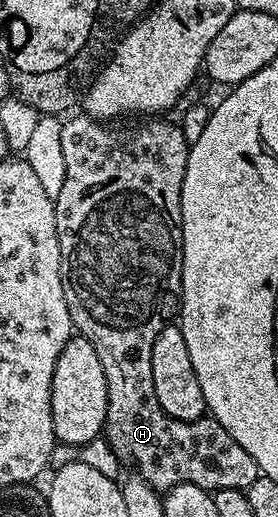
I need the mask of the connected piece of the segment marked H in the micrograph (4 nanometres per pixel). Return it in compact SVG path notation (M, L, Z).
M79 113L75 119L66 119L60 133L60 145L64 149L64 169L66 180L64 189L60 189L60 197L54 200L56 213L56 237L60 241L60 269L62 270L62 284L64 297L68 301L68 313L74 322L74 330L83 335L96 349L96 357L100 357L100 365L104 365L104 377L108 385L108 409L106 410L106 425L104 437L110 442L112 449L123 461L131 459L133 470L148 481L160 493L181 483L191 483L208 492L215 492L219 487L246 488L256 481L260 474L256 461L236 445L236 437L224 429L212 417L203 417L192 421L180 421L176 417L168 417L164 409L160 409L160 401L156 401L156 389L152 385L152 345L156 345L156 337L164 326L162 311L177 312L182 297L182 182L188 165L188 153L191 144L187 143L181 126L177 122L169 123L166 117L150 117L139 127L112 127L109 122L90 118L85 113Z

